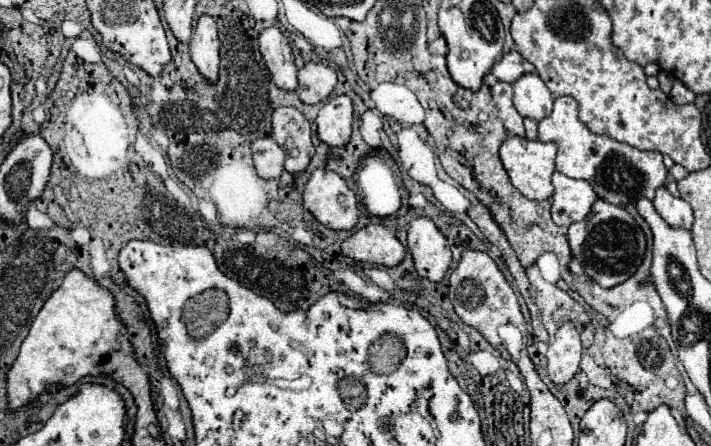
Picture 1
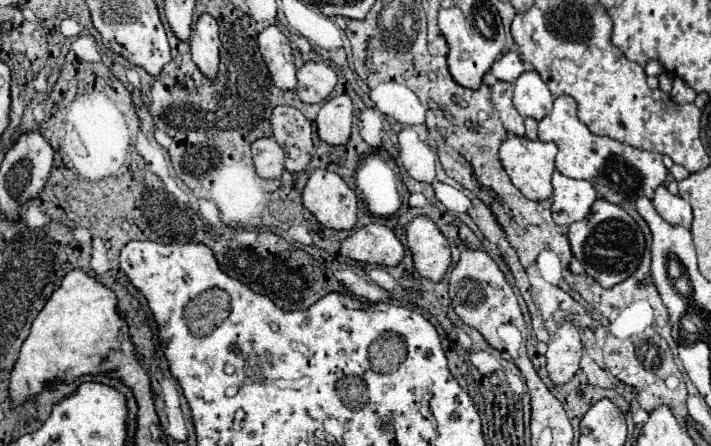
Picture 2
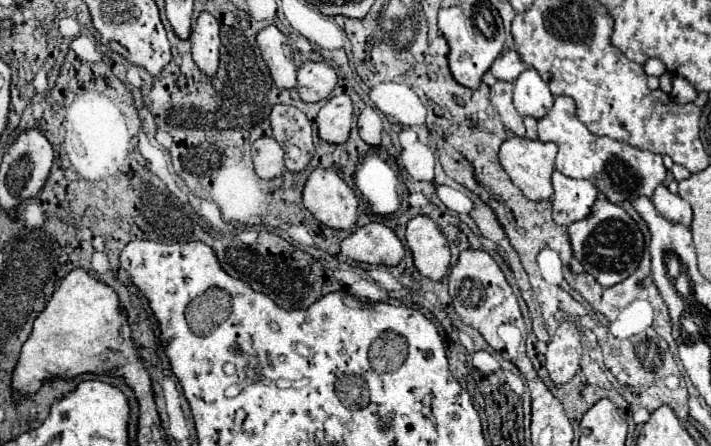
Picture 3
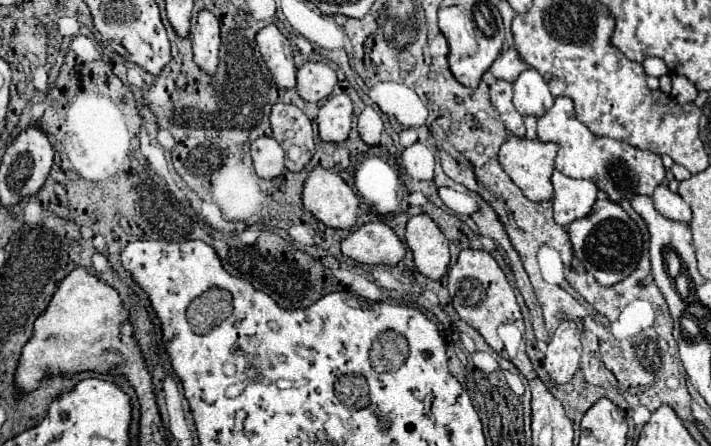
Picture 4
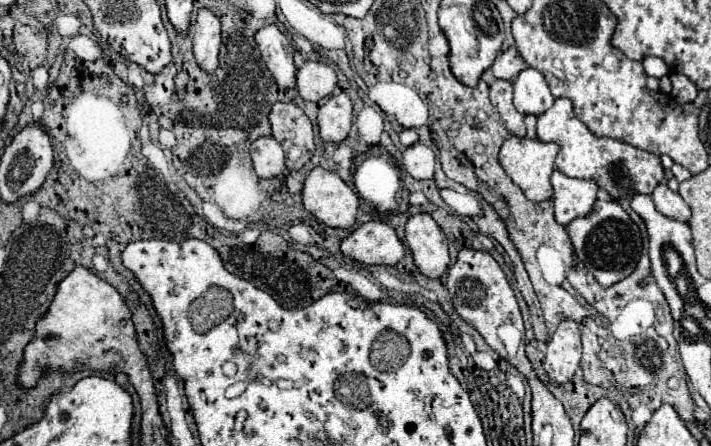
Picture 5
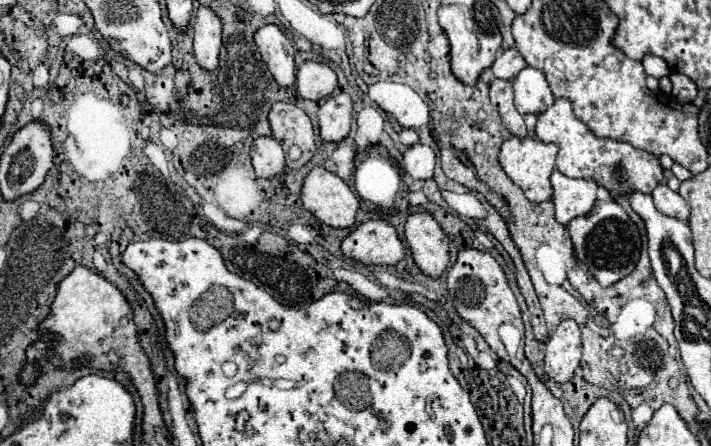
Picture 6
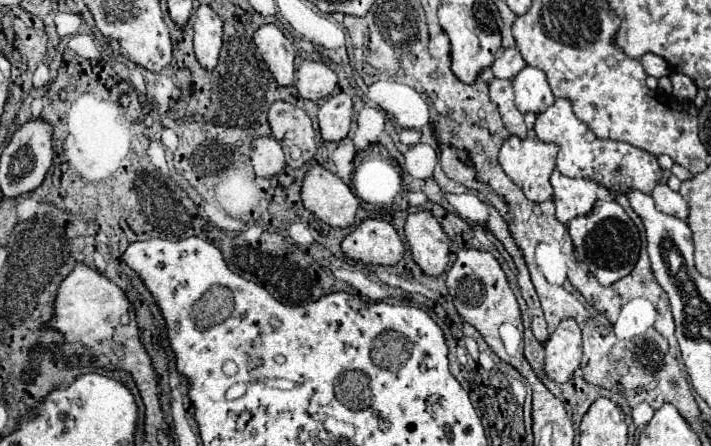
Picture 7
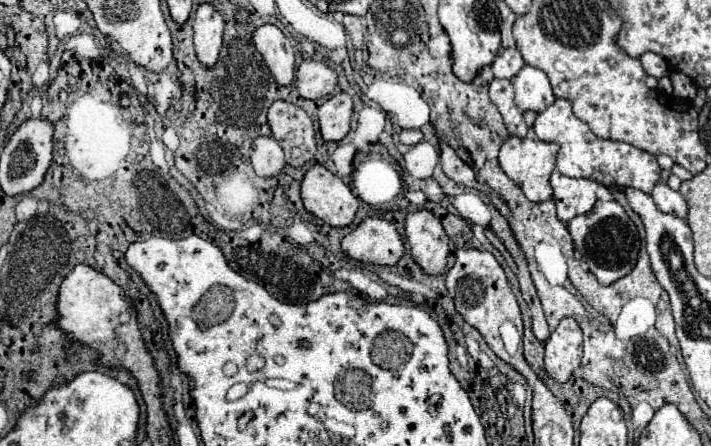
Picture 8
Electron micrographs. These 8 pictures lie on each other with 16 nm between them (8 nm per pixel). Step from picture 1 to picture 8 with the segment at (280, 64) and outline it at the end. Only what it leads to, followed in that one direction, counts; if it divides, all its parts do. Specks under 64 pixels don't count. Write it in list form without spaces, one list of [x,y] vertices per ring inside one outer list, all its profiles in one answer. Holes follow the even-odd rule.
[[[264,24],[254,30],[252,42],[256,44],[256,50],[262,54],[276,82],[282,86],[292,84],[296,52],[292,52],[292,42],[282,34],[282,30],[274,24]]]

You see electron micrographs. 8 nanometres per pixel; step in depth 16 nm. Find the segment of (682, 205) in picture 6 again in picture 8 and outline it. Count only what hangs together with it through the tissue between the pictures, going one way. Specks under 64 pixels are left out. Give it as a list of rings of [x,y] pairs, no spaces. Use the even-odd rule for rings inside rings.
[[[656,184],[652,190],[652,198],[662,212],[674,214],[678,218],[686,218],[686,214],[688,214],[686,200],[682,198],[680,192],[672,190],[668,184]]]

